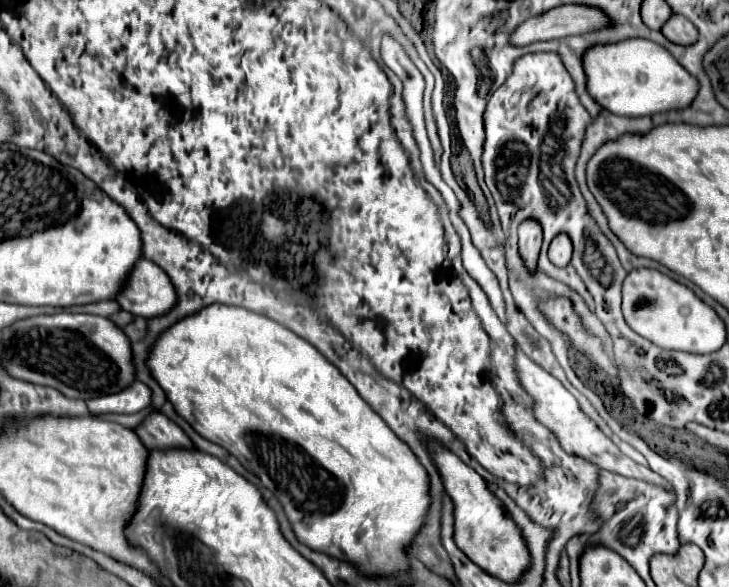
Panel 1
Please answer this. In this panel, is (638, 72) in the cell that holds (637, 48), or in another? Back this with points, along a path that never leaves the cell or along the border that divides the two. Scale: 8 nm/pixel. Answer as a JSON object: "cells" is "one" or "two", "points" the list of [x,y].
{"cells":"one","points":[[634,62]]}

